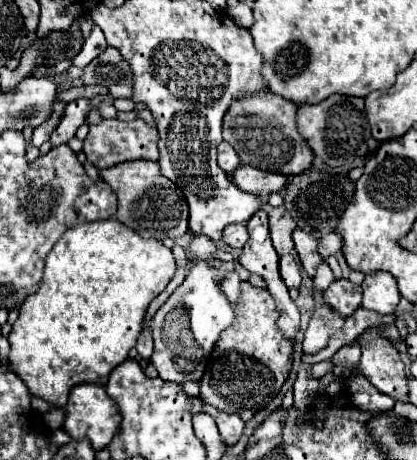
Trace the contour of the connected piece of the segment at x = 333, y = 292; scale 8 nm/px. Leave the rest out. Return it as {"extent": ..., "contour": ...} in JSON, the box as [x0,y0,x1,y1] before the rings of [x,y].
{"extent":[324,279,362,317],"contour":[[[334,279],[330,287],[324,291],[324,299],[340,315],[350,317],[360,307],[362,287],[352,283],[350,279]]]}

